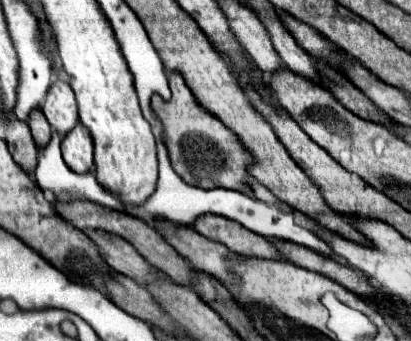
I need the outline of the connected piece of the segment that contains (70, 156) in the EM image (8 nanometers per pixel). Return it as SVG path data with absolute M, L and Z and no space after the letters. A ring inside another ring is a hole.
M77 124L67 136L63 136L61 150L65 164L77 174L85 174L93 168L93 142L89 138L89 132L81 124Z

